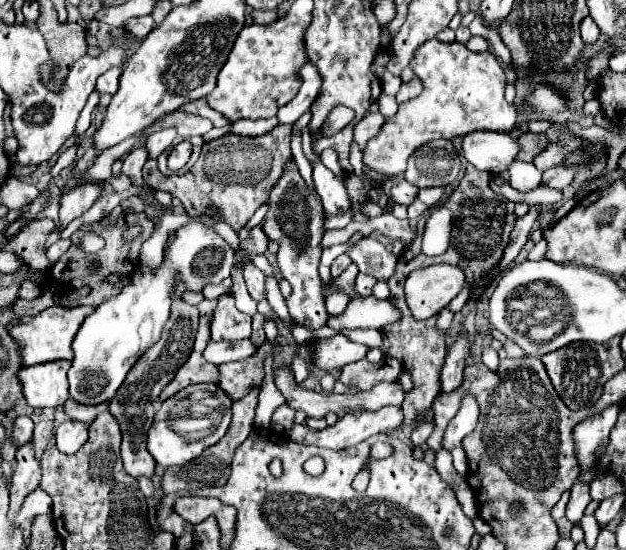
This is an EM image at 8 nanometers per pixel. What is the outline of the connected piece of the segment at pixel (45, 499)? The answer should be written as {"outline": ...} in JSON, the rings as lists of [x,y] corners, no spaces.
{"outline":[[[36,488],[26,500],[24,506],[20,510],[20,516],[16,518],[16,524],[22,524],[28,518],[36,518],[40,514],[48,514],[50,512],[50,496],[44,494],[40,488]]]}

